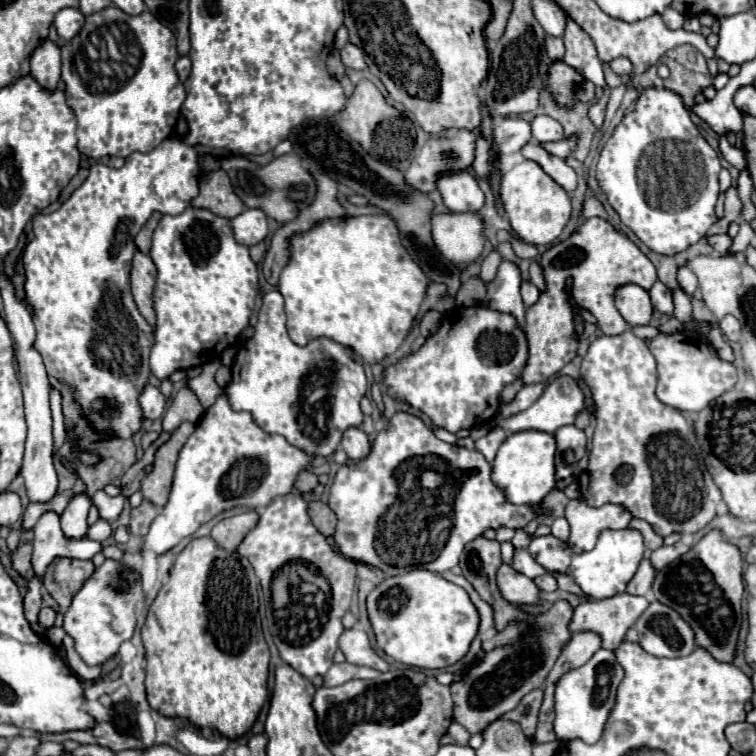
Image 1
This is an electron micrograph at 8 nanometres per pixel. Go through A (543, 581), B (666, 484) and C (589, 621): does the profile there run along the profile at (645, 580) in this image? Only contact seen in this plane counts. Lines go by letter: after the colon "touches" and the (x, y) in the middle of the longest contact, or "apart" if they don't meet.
A: apart
B: apart
C: touches (637, 594)

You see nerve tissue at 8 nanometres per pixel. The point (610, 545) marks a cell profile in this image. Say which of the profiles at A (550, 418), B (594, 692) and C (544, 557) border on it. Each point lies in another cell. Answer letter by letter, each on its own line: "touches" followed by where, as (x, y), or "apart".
A: apart
B: apart
C: touches (569, 563)

